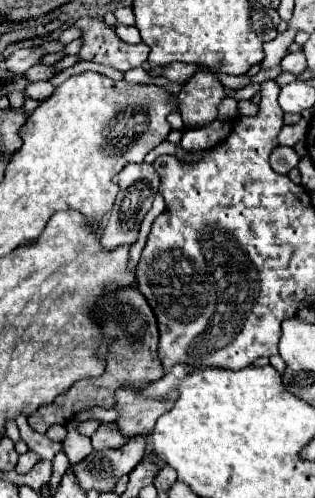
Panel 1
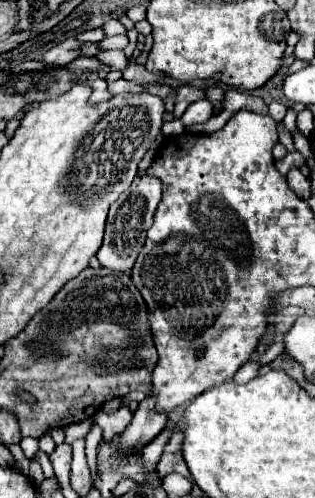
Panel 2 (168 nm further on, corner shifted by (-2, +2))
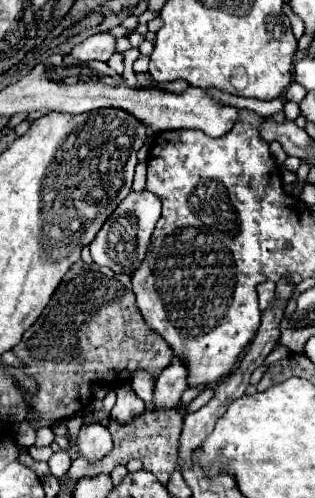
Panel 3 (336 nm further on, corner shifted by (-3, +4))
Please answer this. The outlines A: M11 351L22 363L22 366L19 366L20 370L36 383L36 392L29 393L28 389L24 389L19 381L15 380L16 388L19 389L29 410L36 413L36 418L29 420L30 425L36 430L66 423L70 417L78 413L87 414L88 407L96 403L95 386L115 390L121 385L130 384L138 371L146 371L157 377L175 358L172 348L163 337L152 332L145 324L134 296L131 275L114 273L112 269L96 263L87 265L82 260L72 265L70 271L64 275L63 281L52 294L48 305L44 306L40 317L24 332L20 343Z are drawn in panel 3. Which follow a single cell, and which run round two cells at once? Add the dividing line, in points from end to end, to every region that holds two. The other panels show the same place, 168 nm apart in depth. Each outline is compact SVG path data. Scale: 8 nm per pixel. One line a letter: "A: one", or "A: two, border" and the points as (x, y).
A: one

